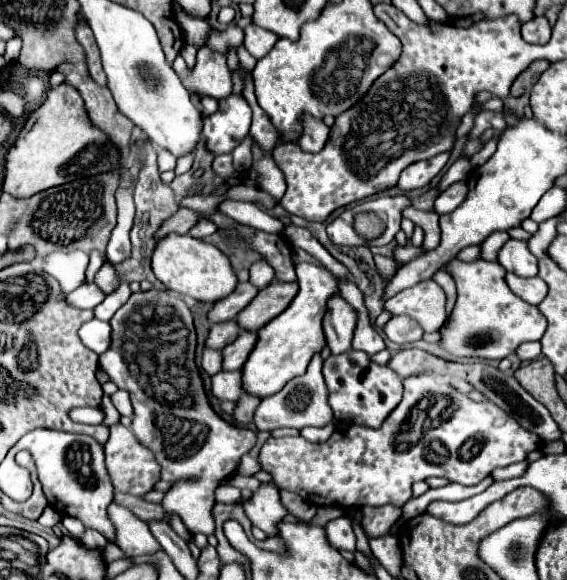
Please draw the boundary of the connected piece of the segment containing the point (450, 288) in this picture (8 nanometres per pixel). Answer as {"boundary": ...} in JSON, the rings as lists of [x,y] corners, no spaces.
{"boundary":[[[438,270],[433,275],[433,280],[444,290],[447,297],[446,312],[447,314],[451,314],[457,299],[456,285],[450,274],[442,274],[442,270]]]}

